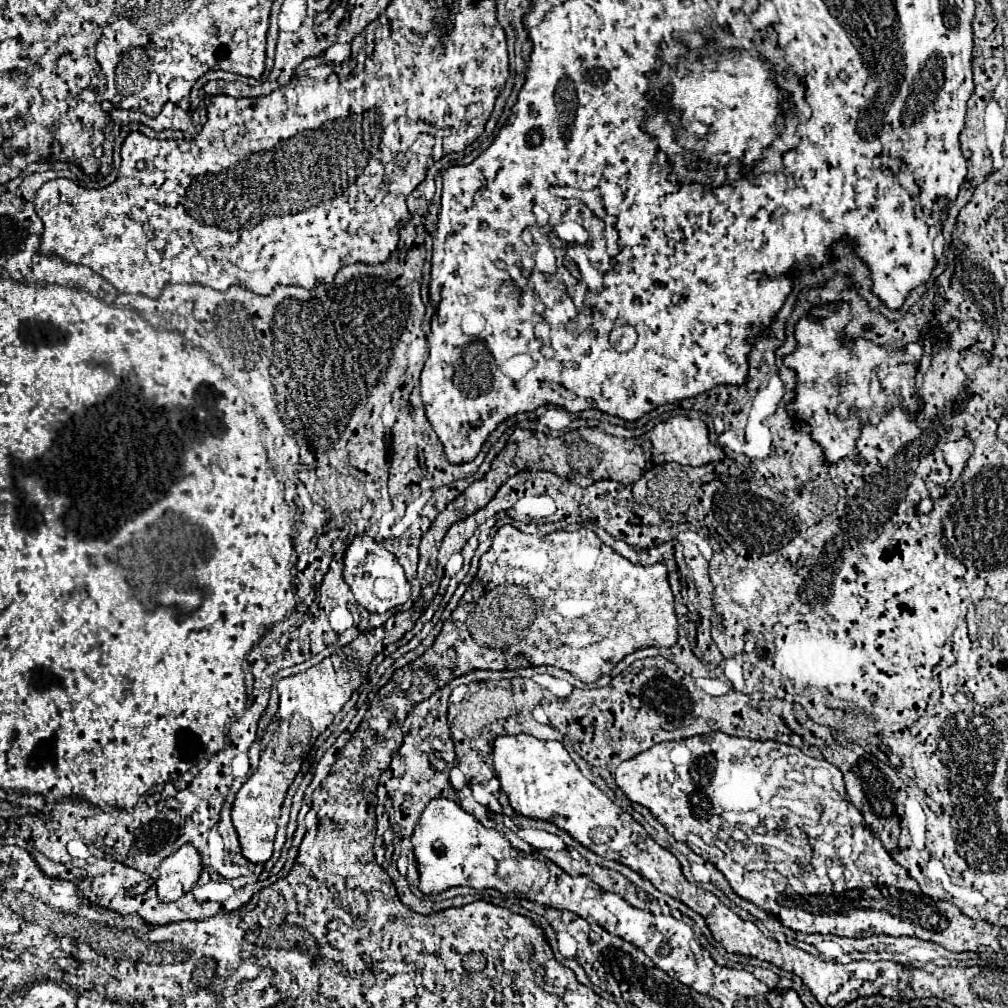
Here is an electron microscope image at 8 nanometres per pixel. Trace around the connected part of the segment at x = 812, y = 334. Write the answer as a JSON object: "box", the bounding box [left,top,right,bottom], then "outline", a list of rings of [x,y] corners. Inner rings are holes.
{"box":[785,303,923,463],"outline":[[[827,303],[827,305],[819,307],[819,309],[813,309],[813,311],[811,311],[811,317],[801,319],[801,321],[797,323],[797,327],[795,327],[795,337],[797,337],[797,343],[799,343],[799,345],[797,345],[797,351],[791,353],[789,357],[785,357],[785,365],[791,367],[791,369],[795,369],[797,379],[799,379],[797,391],[795,391],[797,395],[795,395],[795,401],[789,405],[789,411],[791,411],[793,415],[801,417],[801,421],[805,421],[805,423],[811,425],[811,429],[813,429],[811,435],[813,435],[813,439],[823,447],[823,453],[825,453],[827,463],[835,463],[835,461],[841,459],[841,457],[853,457],[853,459],[857,461],[857,457],[855,457],[855,439],[857,439],[857,433],[861,431],[861,425],[865,425],[867,421],[869,421],[869,423],[881,421],[881,417],[883,417],[891,407],[897,407],[897,405],[909,405],[913,411],[919,409],[919,403],[917,403],[915,397],[913,397],[913,389],[915,389],[917,365],[919,365],[919,361],[921,361],[921,355],[923,355],[923,345],[921,345],[921,343],[911,343],[911,345],[907,345],[905,351],[885,349],[885,347],[879,347],[879,345],[871,345],[869,341],[855,341],[853,345],[841,345],[841,329],[849,323],[849,317],[851,317],[851,313],[849,313],[849,305],[847,305],[847,303]]]}

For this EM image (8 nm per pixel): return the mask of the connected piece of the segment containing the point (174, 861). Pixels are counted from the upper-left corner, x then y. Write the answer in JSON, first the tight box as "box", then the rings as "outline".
{"box":[155,845,201,903],"outline":[[[183,845],[179,851],[161,861],[155,877],[157,897],[163,903],[177,901],[183,893],[195,887],[201,869],[201,857],[197,849],[193,845]]]}

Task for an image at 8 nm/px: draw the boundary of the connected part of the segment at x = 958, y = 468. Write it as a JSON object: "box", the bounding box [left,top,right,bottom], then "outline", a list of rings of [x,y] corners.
{"box":[945,437,971,485],"outline":[[[965,437],[961,441],[955,441],[955,443],[947,443],[945,447],[945,461],[947,465],[951,467],[951,479],[949,479],[949,485],[955,483],[955,479],[961,475],[961,471],[965,469],[967,465],[967,459],[971,457],[971,441]]]}

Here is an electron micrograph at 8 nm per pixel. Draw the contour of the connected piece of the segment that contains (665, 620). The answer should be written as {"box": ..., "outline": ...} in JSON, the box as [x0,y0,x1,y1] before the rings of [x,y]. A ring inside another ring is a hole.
{"box":[465,525,677,683],"outline":[[[503,525],[491,549],[481,557],[479,571],[465,593],[493,593],[497,585],[517,585],[529,589],[537,605],[537,649],[533,649],[533,667],[553,665],[569,671],[583,683],[595,683],[629,653],[643,647],[673,647],[677,643],[675,599],[667,581],[667,567],[655,563],[649,567],[633,565],[611,547],[607,547],[595,531],[583,527],[579,531],[555,531],[545,537],[527,535],[513,525]]]}

